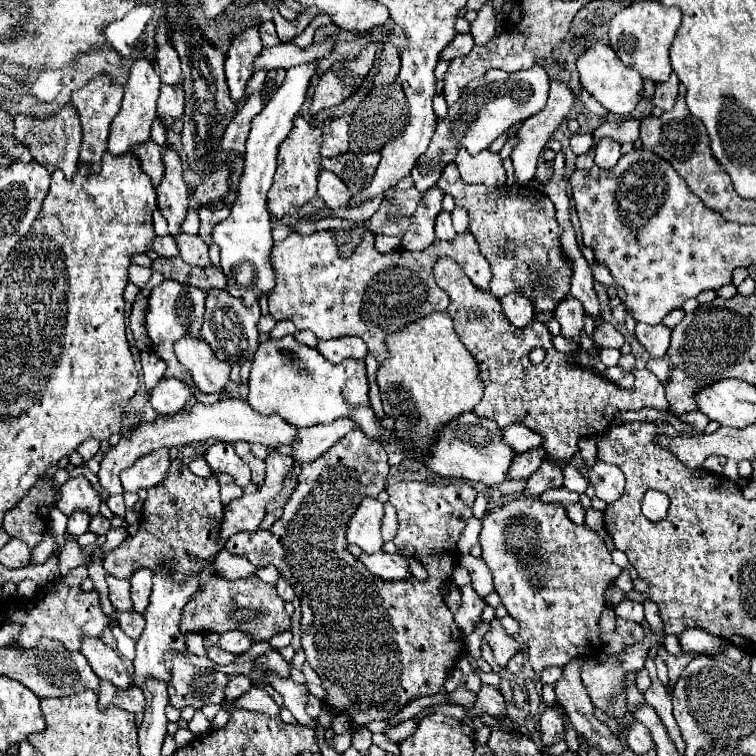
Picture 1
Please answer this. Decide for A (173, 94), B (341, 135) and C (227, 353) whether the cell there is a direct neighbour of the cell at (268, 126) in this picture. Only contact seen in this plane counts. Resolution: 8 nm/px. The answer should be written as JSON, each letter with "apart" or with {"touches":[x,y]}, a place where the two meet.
{"A":"apart","B":"apart","C":{"touches":[240,298]}}

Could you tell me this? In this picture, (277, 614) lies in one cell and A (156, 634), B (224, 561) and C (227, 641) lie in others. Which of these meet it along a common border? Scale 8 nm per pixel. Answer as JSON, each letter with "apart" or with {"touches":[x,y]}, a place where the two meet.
{"A":{"touches":[181,614]},"B":{"touches":[234,578]},"C":{"touches":[240,631]}}

